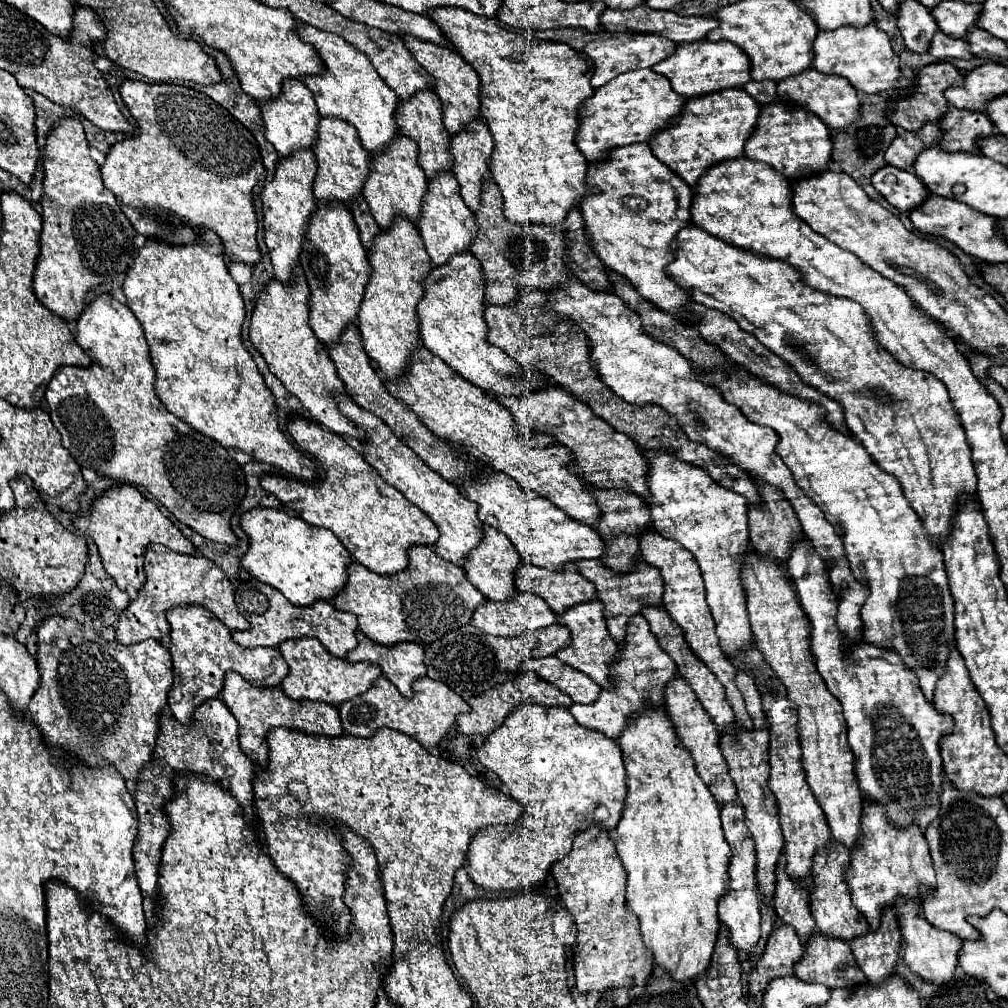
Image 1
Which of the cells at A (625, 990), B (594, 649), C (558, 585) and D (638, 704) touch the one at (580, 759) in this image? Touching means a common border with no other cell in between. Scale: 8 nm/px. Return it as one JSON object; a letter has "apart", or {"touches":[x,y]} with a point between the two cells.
{"A":{"touches":[573,842]},"B":"apart","C":"apart","D":{"touches":[588,727]}}

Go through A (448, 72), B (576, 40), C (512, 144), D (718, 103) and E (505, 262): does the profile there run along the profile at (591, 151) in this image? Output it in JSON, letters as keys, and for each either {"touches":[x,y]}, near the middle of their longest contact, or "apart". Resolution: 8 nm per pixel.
{"A":"apart","B":{"touches":[621,74]},"C":{"touches":[578,127]},"D":{"touches":[670,122]},"E":"apart"}

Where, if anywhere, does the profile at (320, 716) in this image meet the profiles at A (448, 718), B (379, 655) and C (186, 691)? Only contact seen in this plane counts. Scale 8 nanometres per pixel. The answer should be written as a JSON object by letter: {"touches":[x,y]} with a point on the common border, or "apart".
{"A":{"touches":[340,719]},"B":"apart","C":{"touches":[245,679]}}

